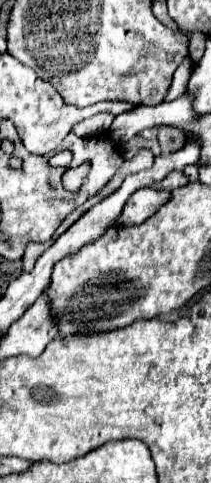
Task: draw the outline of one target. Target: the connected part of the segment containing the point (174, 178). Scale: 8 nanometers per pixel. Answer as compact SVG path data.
M171 171L163 181L159 181L155 185L155 189L167 189L167 191L173 191L173 189L179 189L187 185L187 177L181 173L181 171Z

